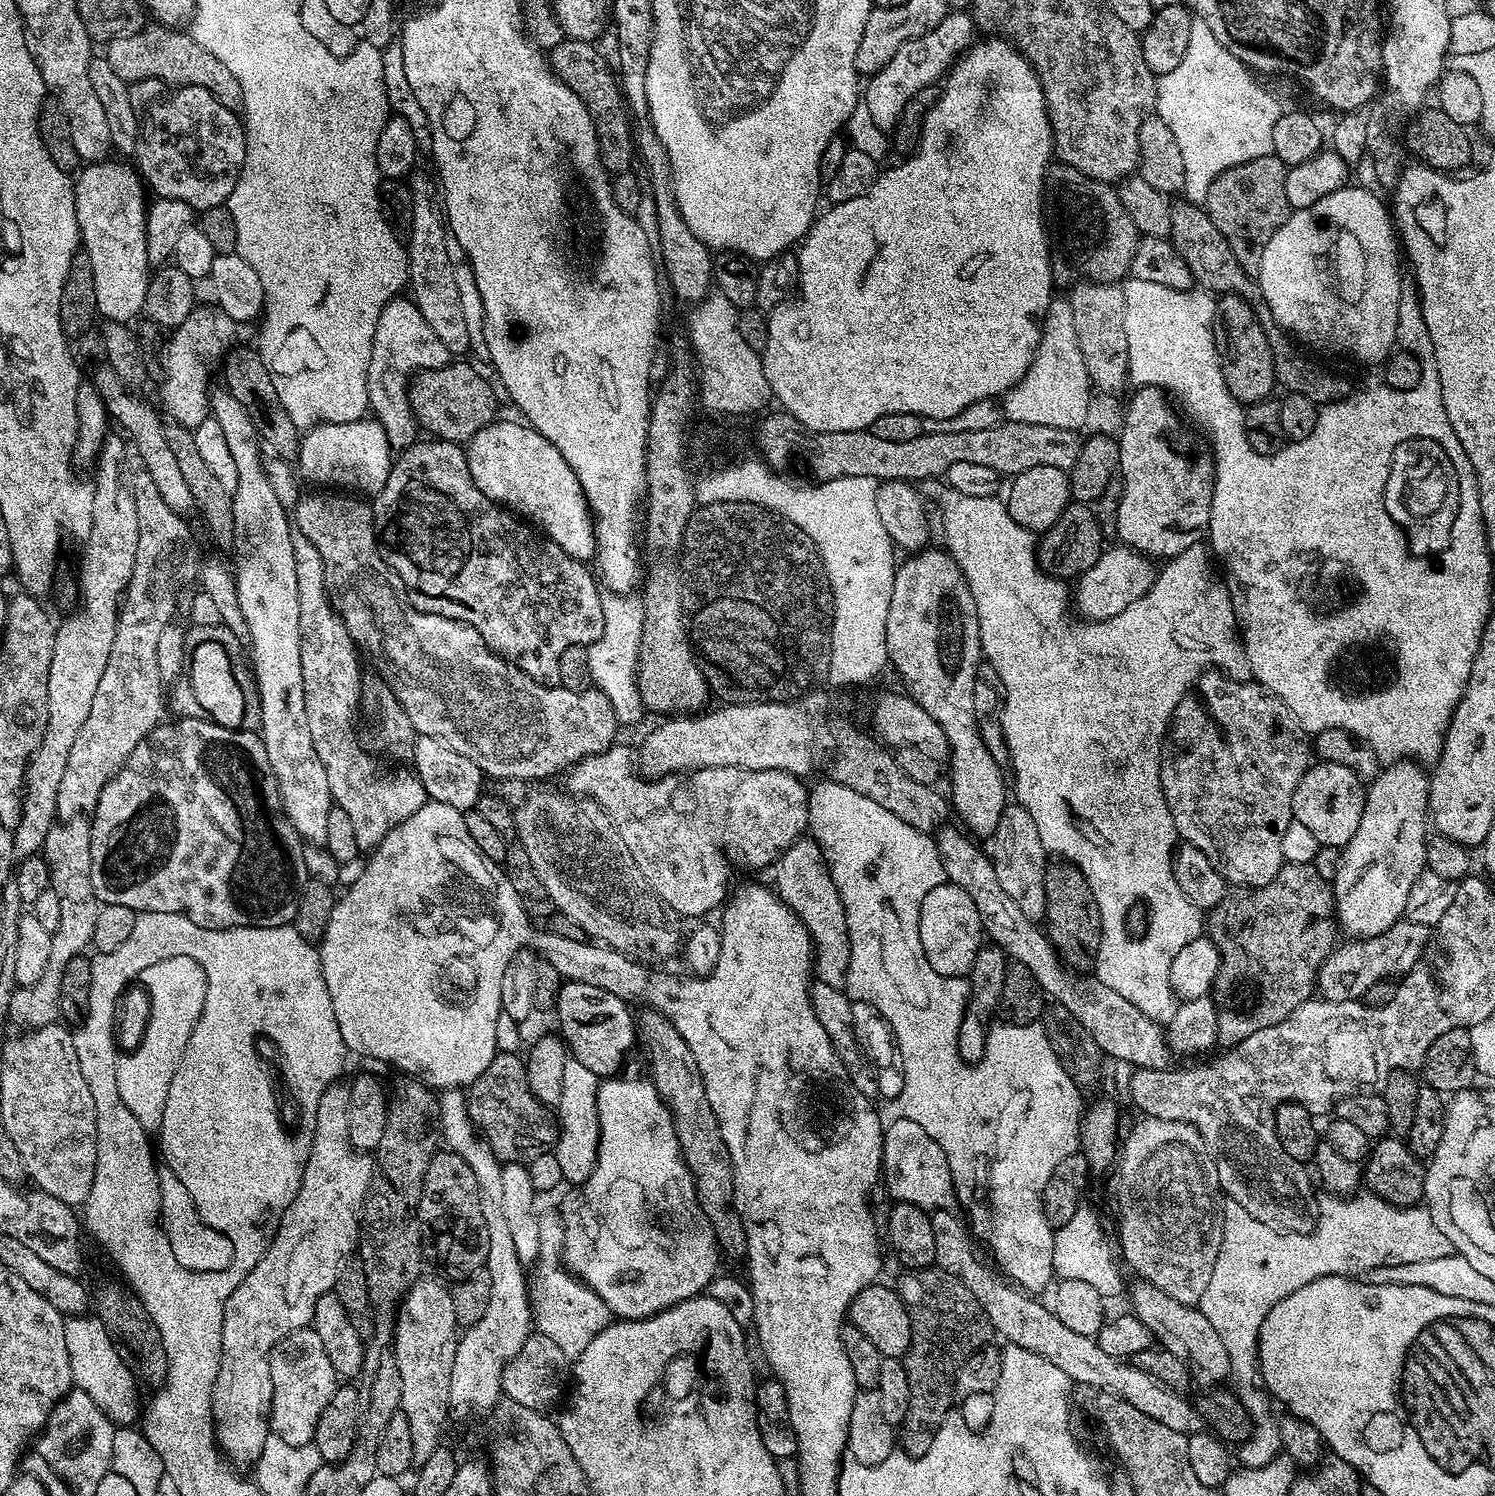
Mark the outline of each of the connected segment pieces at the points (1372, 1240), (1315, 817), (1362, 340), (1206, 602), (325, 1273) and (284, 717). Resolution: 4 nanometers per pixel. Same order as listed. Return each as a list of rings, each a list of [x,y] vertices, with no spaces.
[[[1364,1190],[1351,1198],[1341,1198],[1335,1194],[1324,1194],[1318,1200],[1316,1226],[1310,1232],[1286,1232],[1272,1227],[1264,1221],[1246,1214],[1238,1202],[1225,1199],[1222,1204],[1222,1246],[1210,1274],[1210,1286],[1202,1294],[1198,1305],[1201,1314],[1218,1330],[1222,1346],[1226,1346],[1226,1358],[1230,1358],[1230,1388],[1241,1400],[1251,1420],[1251,1436],[1239,1445],[1239,1463],[1245,1468],[1261,1468],[1281,1455],[1282,1447],[1277,1417],[1272,1417],[1272,1408],[1268,1405],[1269,1393],[1260,1378],[1260,1361],[1256,1355],[1256,1339],[1260,1336],[1260,1327],[1270,1314],[1270,1310],[1282,1298],[1294,1294],[1302,1286],[1314,1282],[1323,1276],[1359,1277],[1361,1273],[1376,1266],[1399,1266],[1408,1262],[1429,1261],[1442,1258],[1454,1252],[1452,1240],[1434,1226],[1434,1218],[1427,1207],[1399,1208],[1388,1204],[1372,1192]]]
[[[1316,762],[1298,782],[1292,799],[1292,814],[1318,838],[1322,846],[1343,849],[1354,838],[1354,830],[1362,822],[1362,810],[1366,797],[1365,785],[1346,766]]]
[[[1355,187],[1336,189],[1308,209],[1298,209],[1289,215],[1274,238],[1266,242],[1266,250],[1262,250],[1258,283],[1278,326],[1301,345],[1379,365],[1394,351],[1402,252],[1399,247],[1392,248],[1394,220],[1391,215],[1384,216],[1383,202],[1376,200],[1367,187]]]
[[[953,490],[946,491],[944,496],[944,536],[945,540],[942,541],[943,547],[954,558],[956,565],[962,570],[962,574],[966,578],[966,582],[970,586],[970,594],[974,594],[974,606],[978,610],[978,626],[980,627],[980,651],[983,659],[990,665],[994,666],[1003,684],[1004,694],[1004,710],[999,713],[1001,730],[1004,735],[1005,745],[1009,750],[1010,768],[1013,768],[1013,772],[1010,772],[1010,776],[1016,779],[1016,792],[1014,788],[1014,800],[1015,803],[1021,804],[1028,813],[1030,818],[1034,818],[1034,823],[1038,825],[1038,835],[1042,837],[1042,846],[1044,851],[1051,854],[1053,857],[1059,858],[1061,861],[1069,864],[1075,864],[1080,872],[1084,876],[1085,882],[1090,886],[1090,890],[1094,894],[1096,899],[1096,905],[1100,911],[1100,917],[1102,918],[1102,934],[1100,935],[1100,952],[1097,954],[1094,961],[1094,975],[1096,975],[1103,984],[1110,986],[1110,990],[1114,990],[1118,994],[1122,994],[1122,998],[1130,998],[1130,1002],[1134,1002],[1134,1006],[1138,1006],[1138,1010],[1142,1010],[1142,1014],[1146,1014],[1146,1018],[1155,1020],[1157,1024],[1164,1026],[1168,1021],[1174,1018],[1176,1013],[1176,1006],[1178,1003],[1178,997],[1176,991],[1170,986],[1170,962],[1174,962],[1174,954],[1178,954],[1178,950],[1182,950],[1182,946],[1186,946],[1186,942],[1194,942],[1194,938],[1198,938],[1206,928],[1206,920],[1202,915],[1201,909],[1194,906],[1194,902],[1190,902],[1190,898],[1186,898],[1186,894],[1182,894],[1181,888],[1178,886],[1178,882],[1174,882],[1174,870],[1172,869],[1172,858],[1174,855],[1174,849],[1178,844],[1178,837],[1176,834],[1176,827],[1174,826],[1174,818],[1170,814],[1168,809],[1168,803],[1164,797],[1164,791],[1162,790],[1162,782],[1160,781],[1160,750],[1164,746],[1164,738],[1168,735],[1168,726],[1172,723],[1172,715],[1174,710],[1178,706],[1178,702],[1182,702],[1182,698],[1188,692],[1189,688],[1196,683],[1197,678],[1204,672],[1213,668],[1219,670],[1233,678],[1244,678],[1249,675],[1250,669],[1248,667],[1248,655],[1244,649],[1244,641],[1242,639],[1242,633],[1236,623],[1236,615],[1234,614],[1234,606],[1232,605],[1232,596],[1228,593],[1228,585],[1212,569],[1214,565],[1214,557],[1207,547],[1203,543],[1190,546],[1182,554],[1171,557],[1167,561],[1168,564],[1165,568],[1159,569],[1156,581],[1152,584],[1151,590],[1143,596],[1138,602],[1130,602],[1126,606],[1126,610],[1122,610],[1122,614],[1117,616],[1111,616],[1105,620],[1094,620],[1091,622],[1079,622],[1080,624],[1071,624],[1068,621],[1068,608],[1070,612],[1070,588],[1068,588],[1063,579],[1055,576],[1049,576],[1038,563],[1038,540],[1037,537],[1031,532],[1030,529],[1024,529],[1014,522],[1007,510],[1007,506],[1003,499],[998,500],[995,495],[988,497],[968,497],[966,494],[958,493]]]
[[[335,1082],[329,1085],[318,1102],[313,1146],[305,1162],[301,1188],[294,1202],[290,1202],[282,1214],[278,1230],[264,1251],[263,1258],[257,1262],[254,1270],[250,1270],[250,1274],[246,1274],[238,1290],[234,1290],[226,1302],[222,1318],[222,1362],[212,1391],[212,1423],[216,1426],[216,1443],[220,1445],[221,1453],[236,1466],[255,1465],[270,1433],[268,1415],[272,1413],[272,1383],[268,1356],[272,1347],[286,1338],[286,1334],[311,1325],[314,1302],[318,1302],[322,1294],[335,1289],[340,1263],[353,1255],[360,1238],[360,1212],[372,1184],[374,1160],[369,1153],[359,1152],[351,1144],[348,1089],[341,1084]]]
[[[226,390],[213,391],[210,396],[210,416],[217,420],[225,434],[234,465],[237,466],[237,488],[232,493],[232,513],[236,519],[234,537],[234,575],[238,603],[246,626],[249,627],[247,643],[250,645],[250,666],[256,677],[260,698],[260,737],[266,746],[267,758],[274,770],[282,798],[284,812],[301,839],[311,844],[323,845],[327,833],[327,815],[334,807],[327,781],[326,768],[311,741],[310,722],[307,721],[305,691],[302,690],[302,654],[300,653],[300,607],[298,606],[298,570],[294,562],[293,525],[289,509],[278,502],[274,486],[270,486],[265,457],[260,457],[261,441],[250,414]]]

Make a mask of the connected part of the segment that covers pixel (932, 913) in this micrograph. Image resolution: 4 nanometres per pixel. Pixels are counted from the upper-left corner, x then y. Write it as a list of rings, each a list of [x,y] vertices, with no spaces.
[[[945,882],[930,890],[922,900],[918,928],[926,962],[930,962],[938,974],[967,977],[971,973],[974,958],[982,947],[984,925],[980,923],[978,906],[974,906],[970,894],[966,894],[962,886]]]

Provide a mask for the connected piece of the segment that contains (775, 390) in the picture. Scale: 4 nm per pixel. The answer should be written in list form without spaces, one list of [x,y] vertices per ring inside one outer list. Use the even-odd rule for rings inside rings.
[[[988,38],[985,40],[988,40],[985,44],[979,44],[979,42],[973,43],[968,51],[959,57],[956,63],[948,69],[946,73],[947,79],[943,81],[942,91],[937,98],[936,104],[925,114],[924,122],[921,126],[920,143],[916,147],[916,152],[912,156],[896,162],[900,164],[894,165],[885,176],[884,173],[877,175],[874,186],[870,186],[870,190],[866,190],[866,194],[858,194],[858,198],[850,198],[850,202],[831,205],[827,209],[829,212],[825,216],[823,213],[813,223],[812,227],[808,229],[807,236],[804,237],[802,243],[799,245],[800,282],[798,285],[798,295],[785,303],[779,304],[778,307],[767,313],[769,341],[766,342],[762,359],[764,362],[764,373],[770,382],[770,390],[772,391],[775,403],[787,415],[794,417],[801,428],[809,428],[811,432],[862,432],[871,429],[872,423],[878,418],[882,418],[882,414],[898,414],[899,412],[902,414],[914,414],[928,420],[954,418],[954,414],[958,414],[963,408],[970,406],[974,402],[1003,397],[1004,393],[1009,392],[1023,378],[1026,370],[1032,364],[1032,359],[1036,356],[1036,347],[1040,344],[1042,335],[1042,321],[1048,315],[1048,307],[1051,306],[1054,299],[1054,293],[1052,293],[1052,288],[1054,289],[1054,277],[1050,255],[1050,236],[1049,233],[1048,236],[1044,233],[1044,216],[1040,213],[1040,203],[1043,202],[1044,196],[1046,197],[1046,177],[1049,167],[1054,160],[1052,124],[1048,121],[1048,107],[1044,101],[1044,91],[1040,85],[1040,76],[1030,61],[1024,57],[1023,52],[1015,44],[1003,38]]]

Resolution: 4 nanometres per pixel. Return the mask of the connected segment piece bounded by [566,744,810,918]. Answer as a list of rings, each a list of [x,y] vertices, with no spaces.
[[[614,744],[604,752],[579,760],[568,774],[566,786],[571,793],[586,795],[606,810],[627,852],[661,903],[674,914],[688,918],[719,909],[727,899],[730,886],[724,883],[728,872],[726,854],[748,868],[769,867],[808,828],[809,789],[799,777],[786,771],[710,767],[645,778],[639,774],[633,751],[631,754],[628,747]]]

